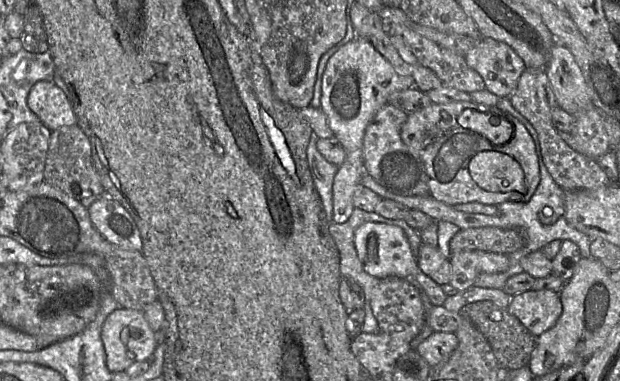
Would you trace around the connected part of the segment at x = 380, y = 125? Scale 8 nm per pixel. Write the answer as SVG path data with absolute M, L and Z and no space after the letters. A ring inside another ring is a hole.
M385 104L376 112L363 137L364 173L396 195L429 196L424 165L401 139L401 128L407 117L408 113L391 104Z

